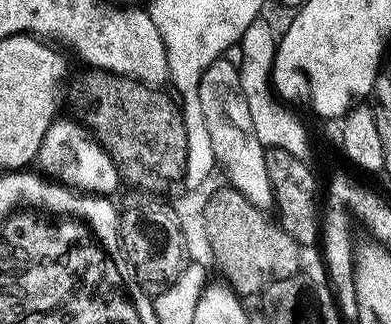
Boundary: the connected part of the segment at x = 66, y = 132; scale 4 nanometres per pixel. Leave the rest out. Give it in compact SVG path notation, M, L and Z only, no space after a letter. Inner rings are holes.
M63 118L56 119L44 137L43 147L37 157L37 166L52 181L98 197L114 197L119 186L123 184L121 171L104 146L97 143L82 123L77 124Z

